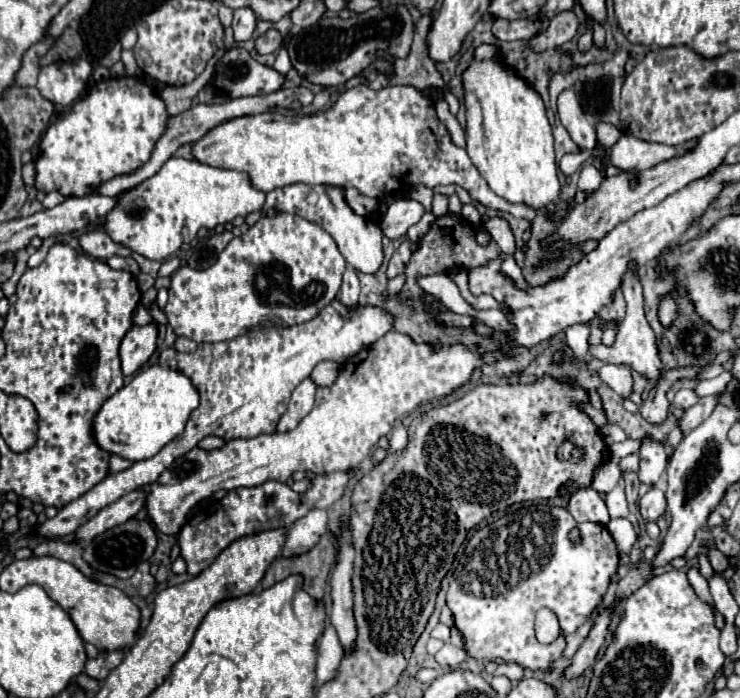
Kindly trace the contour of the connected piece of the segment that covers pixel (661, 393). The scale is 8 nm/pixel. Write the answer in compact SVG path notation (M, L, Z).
M670 368L664 370L664 376L660 376L660 380L656 380L656 386L648 390L644 402L640 404L640 414L652 422L652 424L660 424L666 420L668 414L668 398L666 392L672 388L672 384L680 378L694 378L696 372L700 372L702 368Z

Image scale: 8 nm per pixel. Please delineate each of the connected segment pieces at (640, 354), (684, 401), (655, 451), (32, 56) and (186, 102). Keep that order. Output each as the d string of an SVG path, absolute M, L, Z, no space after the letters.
M632 264L632 268L628 268L628 272L624 272L624 280L620 282L620 288L622 288L624 298L626 298L626 318L618 328L616 342L610 348L606 348L606 346L590 346L588 354L598 358L598 360L602 360L602 362L626 364L626 366L638 370L640 374L644 374L646 378L656 380L664 368L662 368L662 362L660 362L660 356L658 356L658 350L656 350L654 332L648 326L644 310L642 310L642 284L640 284L640 276L638 276L638 268L634 264Z
M682 388L682 390L676 392L676 396L674 396L674 400L672 400L672 406L674 406L674 408L682 408L682 410L686 410L686 408L694 406L696 402L698 402L698 396L694 394L694 390L686 390L686 388Z
M644 436L642 446L638 450L638 456L640 456L640 470L638 470L640 482L654 486L660 480L660 476L666 470L666 464L668 464L664 444L658 442L656 438Z
M44 38L42 42L34 44L26 54L24 54L24 60L22 60L22 68L16 76L16 84L18 86L36 86L36 78L38 78L38 72L40 72L40 64L38 64L38 54L46 54L48 48L54 44L56 40L52 38Z
M221 48L216 54L208 61L206 68L194 82L186 84L186 86L160 86L158 88L158 96L164 100L166 108L170 114L180 114L184 110L188 110L192 106L192 100L196 98L196 94L206 86L208 80L210 80L216 62L222 58L222 54L226 51L225 48Z

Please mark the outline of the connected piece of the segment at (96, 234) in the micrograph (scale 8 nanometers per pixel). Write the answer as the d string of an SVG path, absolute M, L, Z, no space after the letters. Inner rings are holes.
M88 230L80 236L80 248L92 256L92 258L102 258L102 260L108 260L112 256L130 256L132 252L120 244L116 244L106 232L102 230Z

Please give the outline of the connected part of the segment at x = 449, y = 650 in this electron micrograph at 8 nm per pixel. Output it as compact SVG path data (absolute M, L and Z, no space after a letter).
M444 644L438 652L436 652L436 662L440 664L440 666L444 666L444 668L458 668L464 660L466 660L466 652L464 650L460 650L460 648L456 648L456 646L452 646L452 644Z

